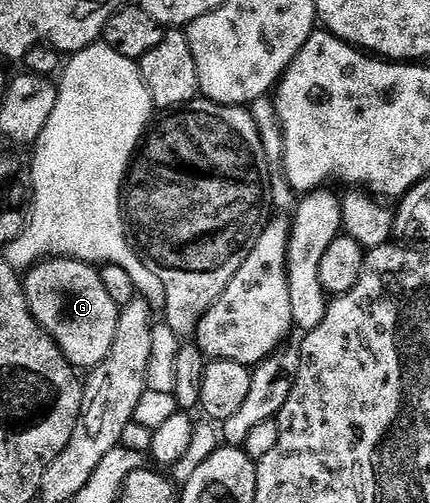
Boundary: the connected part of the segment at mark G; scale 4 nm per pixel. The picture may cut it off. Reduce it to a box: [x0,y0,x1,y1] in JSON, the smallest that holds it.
[24,257,120,369]

